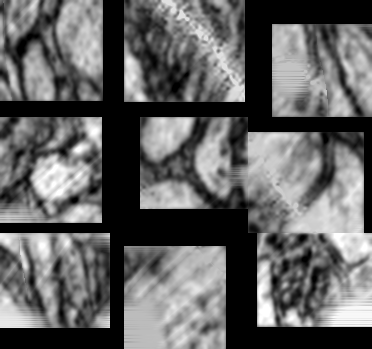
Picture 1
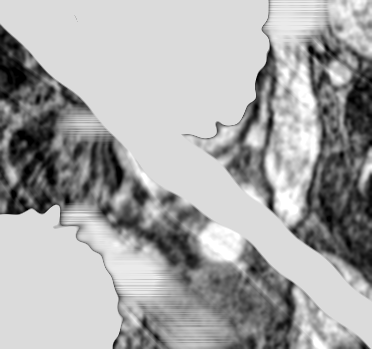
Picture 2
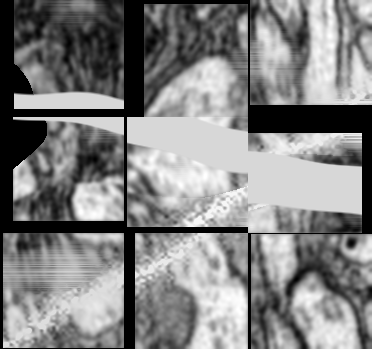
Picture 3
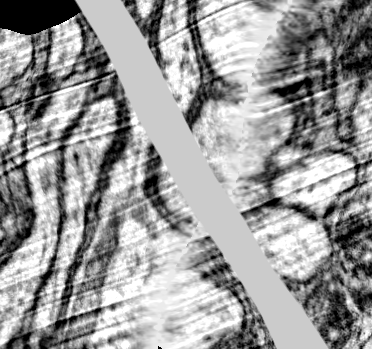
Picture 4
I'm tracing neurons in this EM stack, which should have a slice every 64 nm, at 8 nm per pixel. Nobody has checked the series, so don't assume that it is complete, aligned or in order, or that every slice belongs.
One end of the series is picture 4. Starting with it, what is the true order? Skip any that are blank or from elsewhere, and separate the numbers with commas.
4, 1, 3, 2

